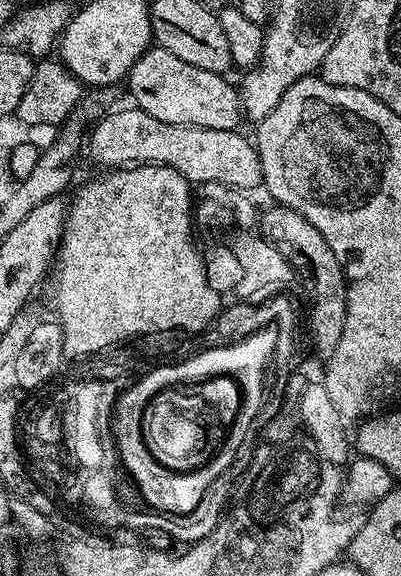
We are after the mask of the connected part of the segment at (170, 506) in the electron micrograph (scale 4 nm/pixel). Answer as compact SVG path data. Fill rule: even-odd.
M133 380L128 386L125 386L118 394L114 408L112 410L111 430L115 442L115 451L119 456L119 462L132 475L133 481L138 487L139 493L149 504L149 508L157 512L182 514L192 511L206 491L207 482L198 482L198 477L194 474L182 476L181 474L170 473L169 469L162 469L157 466L149 453L145 450L145 445L138 441L139 420L141 408L145 403L128 403L128 395L140 387L137 380ZM195 483L200 483L197 487L192 487Z

